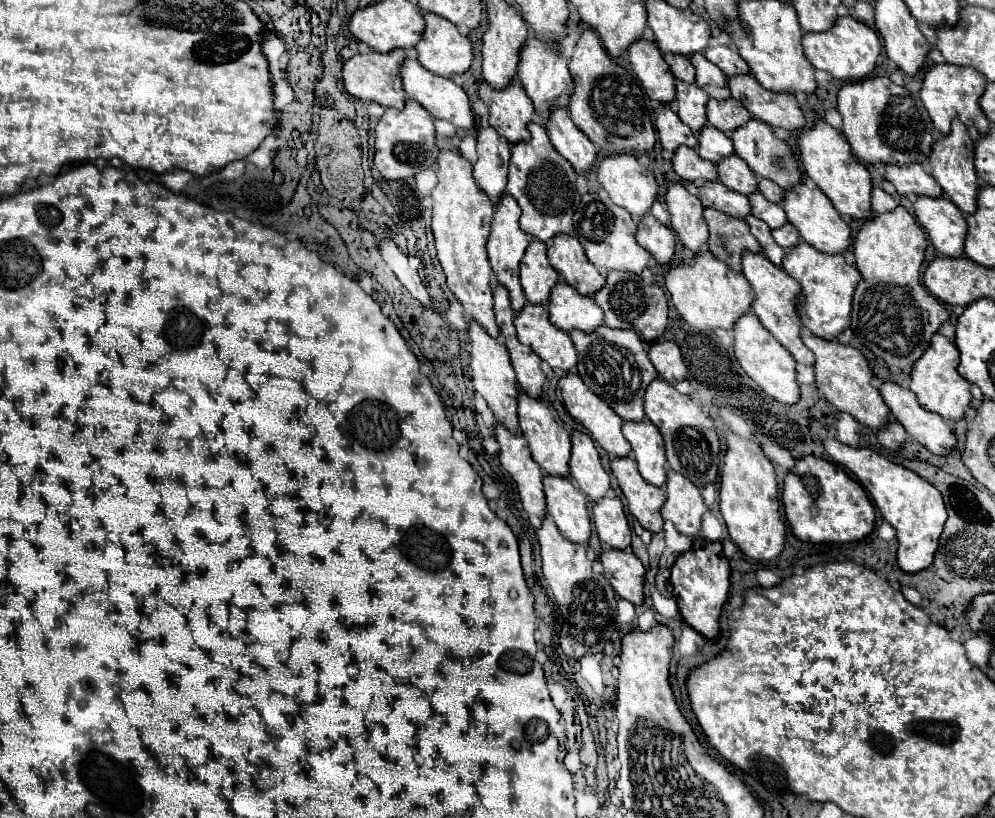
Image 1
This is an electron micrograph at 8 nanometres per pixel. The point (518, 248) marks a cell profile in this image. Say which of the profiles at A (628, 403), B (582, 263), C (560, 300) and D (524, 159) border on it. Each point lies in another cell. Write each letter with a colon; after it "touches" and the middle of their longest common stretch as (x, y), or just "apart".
A: apart
B: apart
C: apart
D: touches (520, 212)

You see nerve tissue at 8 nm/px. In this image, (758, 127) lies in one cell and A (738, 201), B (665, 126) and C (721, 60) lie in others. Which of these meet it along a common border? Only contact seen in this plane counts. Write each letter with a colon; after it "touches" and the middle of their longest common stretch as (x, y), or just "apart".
A: apart
B: apart
C: apart

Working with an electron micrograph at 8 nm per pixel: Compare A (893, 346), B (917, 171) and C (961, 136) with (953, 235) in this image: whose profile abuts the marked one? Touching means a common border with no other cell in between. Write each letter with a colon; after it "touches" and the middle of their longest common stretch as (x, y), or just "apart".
A: touches (923, 229)
B: touches (928, 196)
C: touches (954, 203)

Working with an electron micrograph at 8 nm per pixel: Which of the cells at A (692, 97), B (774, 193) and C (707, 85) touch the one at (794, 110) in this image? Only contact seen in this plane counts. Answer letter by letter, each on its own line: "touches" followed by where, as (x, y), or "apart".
A: apart
B: apart
C: touches (728, 87)

